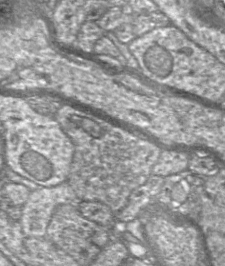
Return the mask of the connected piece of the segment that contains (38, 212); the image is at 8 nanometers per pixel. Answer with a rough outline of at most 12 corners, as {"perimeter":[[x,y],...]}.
{"perimeter":[[67,181],[31,191],[20,222],[45,238],[55,209],[77,202]]}

